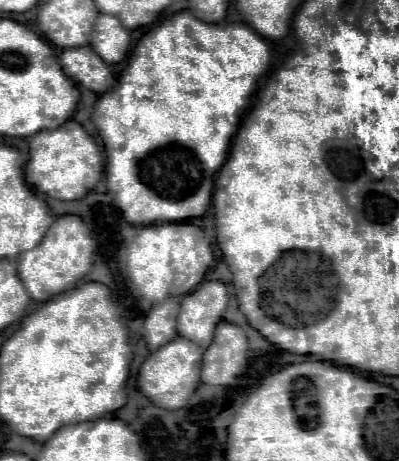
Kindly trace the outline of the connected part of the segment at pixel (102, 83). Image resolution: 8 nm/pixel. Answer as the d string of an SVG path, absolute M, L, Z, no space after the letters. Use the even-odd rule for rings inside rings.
M90 46L66 48L60 56L60 64L66 76L96 94L108 92L114 84L110 66Z

